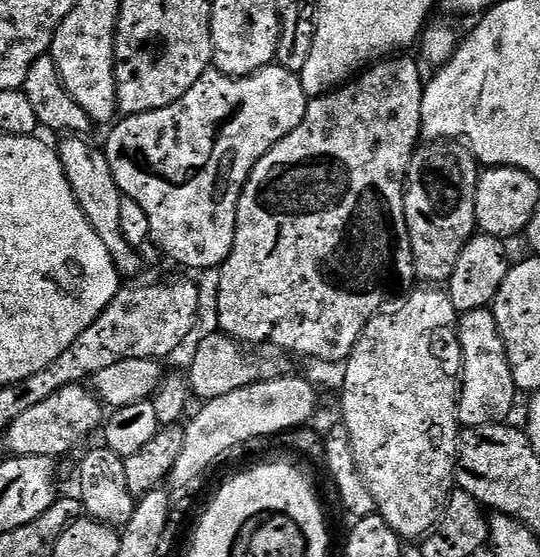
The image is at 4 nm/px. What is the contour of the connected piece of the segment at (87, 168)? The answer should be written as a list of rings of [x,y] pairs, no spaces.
[[[68,135],[58,145],[60,162],[66,171],[66,179],[74,191],[74,199],[78,199],[78,207],[86,215],[90,227],[106,243],[106,251],[110,251],[110,259],[114,259],[116,270],[125,278],[132,279],[137,276],[140,269],[140,257],[137,246],[126,243],[122,235],[122,227],[118,223],[118,207],[122,196],[118,183],[114,183],[114,171],[110,171],[108,156],[98,144],[91,145],[89,138],[84,135]]]

